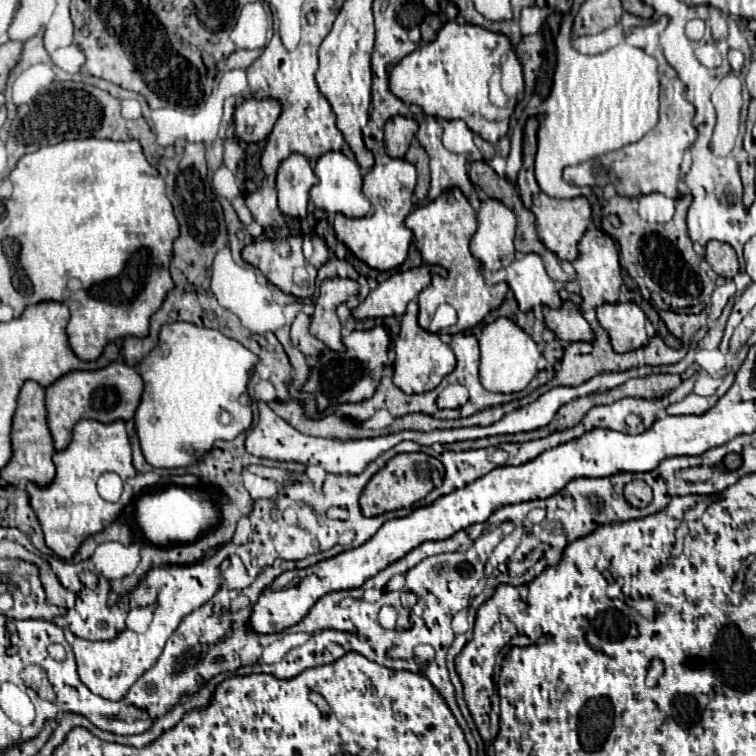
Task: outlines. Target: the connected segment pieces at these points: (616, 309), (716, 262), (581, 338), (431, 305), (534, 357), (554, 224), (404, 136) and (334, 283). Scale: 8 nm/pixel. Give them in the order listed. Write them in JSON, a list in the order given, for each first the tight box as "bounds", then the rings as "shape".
[{"bounds":[597,302,649,354],"shape":[[[605,302],[597,308],[597,320],[607,330],[613,350],[619,354],[637,350],[649,340],[645,332],[647,316],[635,302]]]},{"bounds":[705,240,739,280],"shape":[[[711,240],[707,242],[707,254],[705,260],[711,264],[711,268],[725,280],[731,280],[737,272],[739,272],[739,260],[735,250],[719,240]]]},{"bounds":[543,292,593,342],"shape":[[[563,292],[563,306],[559,310],[543,308],[543,314],[547,328],[551,328],[557,338],[565,342],[591,342],[593,330],[575,306],[571,294]]]},{"bounds":[405,190,509,334],"shape":[[[457,190],[457,198],[453,202],[449,202],[447,196],[441,194],[437,200],[425,206],[419,206],[415,212],[407,216],[405,222],[415,234],[415,244],[423,260],[429,264],[439,264],[449,272],[446,278],[433,274],[431,286],[419,294],[419,326],[423,330],[429,326],[433,312],[439,304],[451,304],[457,310],[459,320],[455,326],[449,328],[449,334],[465,332],[477,326],[487,316],[487,312],[499,308],[509,286],[507,284],[493,284],[493,286],[485,284],[483,266],[469,250],[469,240],[477,230],[477,214],[461,190]]]},{"bounds":[479,318,541,394],"shape":[[[497,318],[495,322],[487,324],[479,336],[479,348],[481,348],[479,376],[481,384],[489,392],[501,392],[501,394],[519,392],[537,374],[537,362],[541,358],[541,350],[533,342],[533,338],[509,318]]]},{"bounds":[517,136,591,262],"shape":[[[525,136],[525,160],[523,160],[523,168],[519,172],[519,180],[517,180],[521,200],[527,206],[527,210],[531,210],[535,214],[535,224],[537,224],[537,232],[539,232],[541,242],[551,252],[555,252],[561,260],[569,260],[571,262],[571,260],[575,260],[579,256],[577,242],[581,240],[581,236],[583,236],[583,232],[585,232],[585,228],[587,228],[587,224],[591,220],[589,202],[583,196],[569,198],[569,200],[559,200],[559,198],[547,196],[539,188],[539,184],[535,180],[535,174],[533,174],[533,154],[535,154],[535,136]]]},{"bounds":[385,116,417,158],"shape":[[[395,116],[385,124],[385,150],[393,158],[403,158],[413,136],[417,134],[417,122],[413,118]]]},{"bounds":[311,278,359,352],"shape":[[[327,278],[321,282],[319,298],[315,302],[315,314],[311,316],[311,334],[335,352],[345,350],[339,332],[341,324],[335,310],[341,302],[358,292],[359,284],[351,278]]]}]

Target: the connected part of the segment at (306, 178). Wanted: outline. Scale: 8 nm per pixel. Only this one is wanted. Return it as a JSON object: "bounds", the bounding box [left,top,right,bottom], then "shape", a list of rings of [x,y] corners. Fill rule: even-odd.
{"bounds":[277,154,317,218],"shape":[[[291,154],[277,170],[279,210],[293,218],[305,218],[309,190],[317,182],[309,160],[303,154]]]}

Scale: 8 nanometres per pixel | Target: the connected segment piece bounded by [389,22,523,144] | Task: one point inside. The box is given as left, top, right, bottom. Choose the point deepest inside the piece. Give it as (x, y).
(448, 77)

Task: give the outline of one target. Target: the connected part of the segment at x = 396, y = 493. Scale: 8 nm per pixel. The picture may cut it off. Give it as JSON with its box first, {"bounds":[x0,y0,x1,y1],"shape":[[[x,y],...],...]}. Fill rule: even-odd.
{"bounds":[359,452,445,516],"shape":[[[425,452],[397,454],[365,486],[365,490],[361,494],[361,500],[359,500],[361,502],[361,512],[365,516],[377,516],[377,514],[389,512],[389,510],[409,508],[415,502],[423,500],[427,496],[427,492],[441,486],[443,476],[445,476],[443,464],[437,458],[433,458],[433,456],[425,454]]]}

